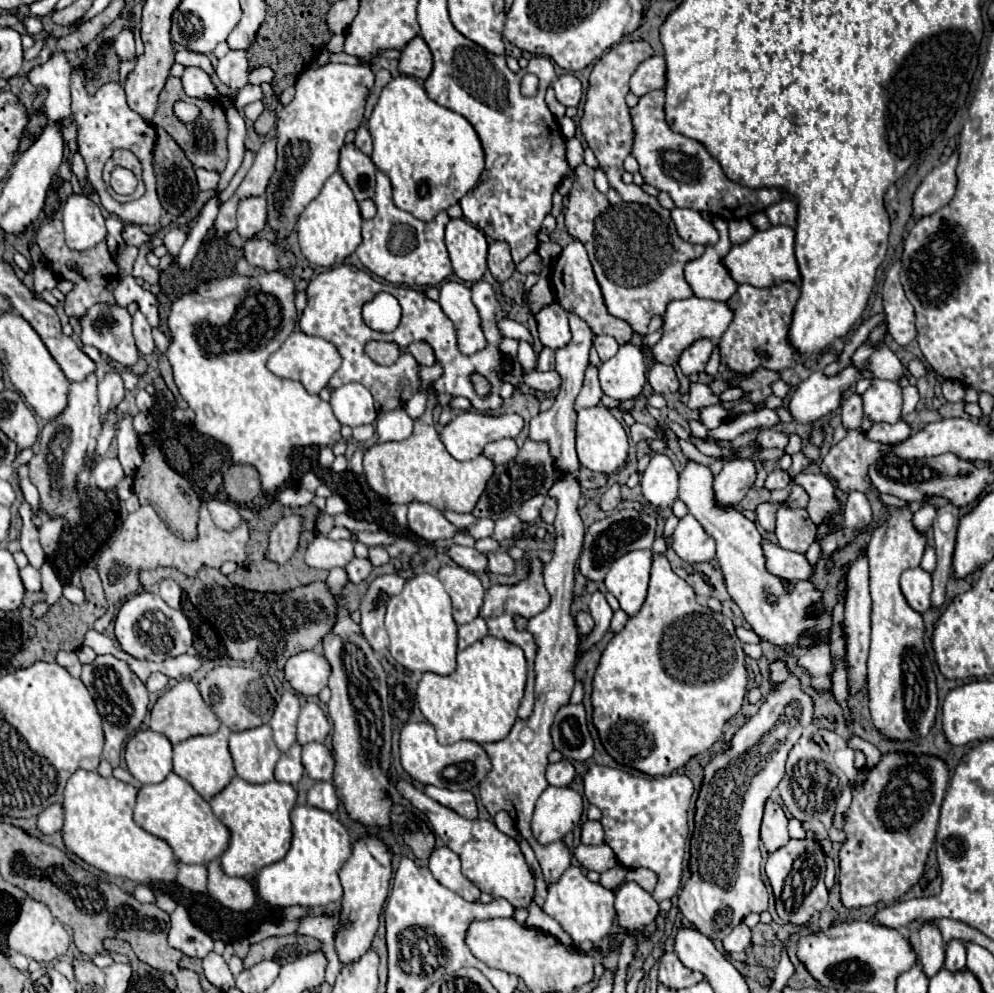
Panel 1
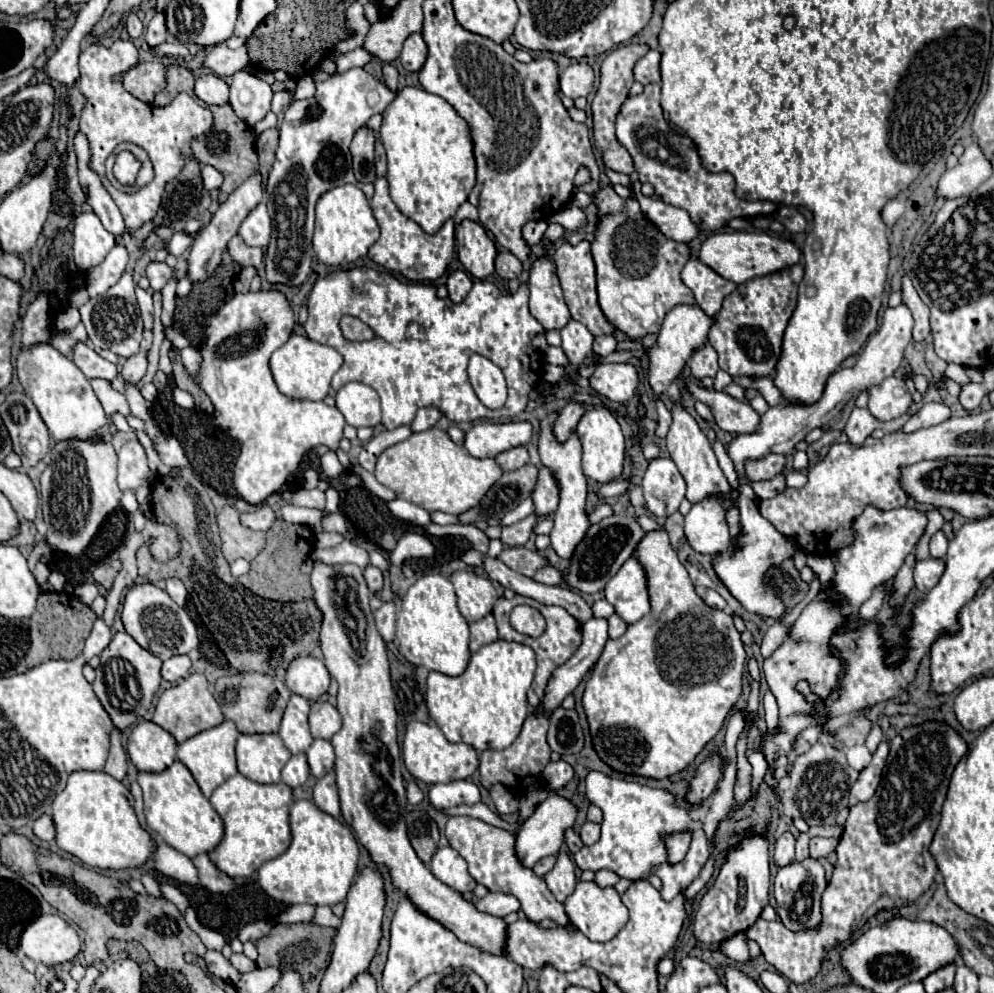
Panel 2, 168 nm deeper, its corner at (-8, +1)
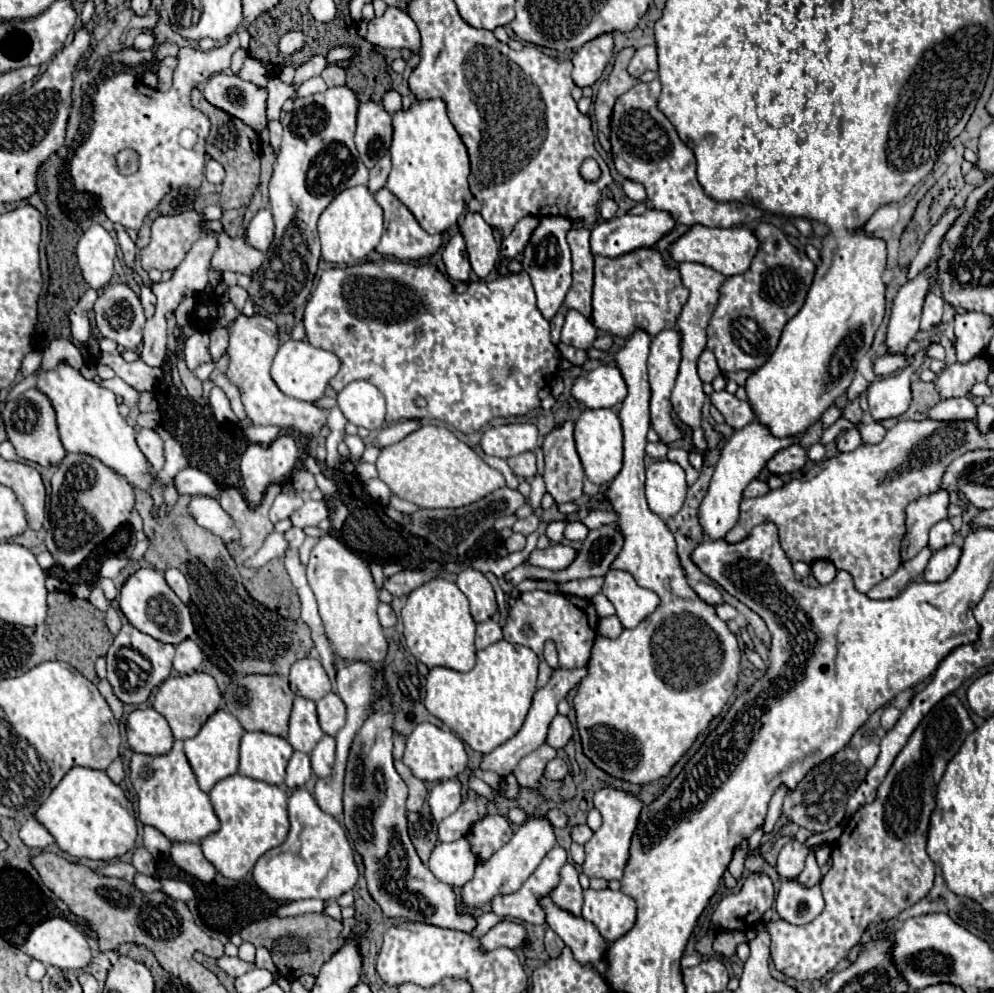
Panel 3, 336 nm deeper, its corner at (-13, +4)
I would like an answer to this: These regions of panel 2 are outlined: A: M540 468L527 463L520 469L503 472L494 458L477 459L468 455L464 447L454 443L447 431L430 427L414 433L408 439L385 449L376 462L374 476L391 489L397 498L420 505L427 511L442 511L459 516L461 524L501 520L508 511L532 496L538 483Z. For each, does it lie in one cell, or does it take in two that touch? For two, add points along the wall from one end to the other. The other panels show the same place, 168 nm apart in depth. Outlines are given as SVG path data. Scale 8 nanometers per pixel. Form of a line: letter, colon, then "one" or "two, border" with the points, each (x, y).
A: two, border (503, 472), (486, 491), (481, 500), (459, 516)

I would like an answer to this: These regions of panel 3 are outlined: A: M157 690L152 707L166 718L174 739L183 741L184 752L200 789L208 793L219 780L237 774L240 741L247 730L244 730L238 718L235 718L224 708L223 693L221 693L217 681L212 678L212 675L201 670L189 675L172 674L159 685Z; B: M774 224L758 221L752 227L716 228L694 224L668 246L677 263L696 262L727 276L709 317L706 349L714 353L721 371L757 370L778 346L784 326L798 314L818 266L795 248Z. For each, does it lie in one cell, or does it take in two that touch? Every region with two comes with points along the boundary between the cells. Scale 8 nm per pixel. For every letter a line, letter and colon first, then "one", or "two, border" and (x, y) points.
A: two, border (222, 706), (203, 723), (196, 735), (182, 740)
B: two, border (752, 227), (752, 234), (758, 242), (755, 253), (743, 272), (727, 277)

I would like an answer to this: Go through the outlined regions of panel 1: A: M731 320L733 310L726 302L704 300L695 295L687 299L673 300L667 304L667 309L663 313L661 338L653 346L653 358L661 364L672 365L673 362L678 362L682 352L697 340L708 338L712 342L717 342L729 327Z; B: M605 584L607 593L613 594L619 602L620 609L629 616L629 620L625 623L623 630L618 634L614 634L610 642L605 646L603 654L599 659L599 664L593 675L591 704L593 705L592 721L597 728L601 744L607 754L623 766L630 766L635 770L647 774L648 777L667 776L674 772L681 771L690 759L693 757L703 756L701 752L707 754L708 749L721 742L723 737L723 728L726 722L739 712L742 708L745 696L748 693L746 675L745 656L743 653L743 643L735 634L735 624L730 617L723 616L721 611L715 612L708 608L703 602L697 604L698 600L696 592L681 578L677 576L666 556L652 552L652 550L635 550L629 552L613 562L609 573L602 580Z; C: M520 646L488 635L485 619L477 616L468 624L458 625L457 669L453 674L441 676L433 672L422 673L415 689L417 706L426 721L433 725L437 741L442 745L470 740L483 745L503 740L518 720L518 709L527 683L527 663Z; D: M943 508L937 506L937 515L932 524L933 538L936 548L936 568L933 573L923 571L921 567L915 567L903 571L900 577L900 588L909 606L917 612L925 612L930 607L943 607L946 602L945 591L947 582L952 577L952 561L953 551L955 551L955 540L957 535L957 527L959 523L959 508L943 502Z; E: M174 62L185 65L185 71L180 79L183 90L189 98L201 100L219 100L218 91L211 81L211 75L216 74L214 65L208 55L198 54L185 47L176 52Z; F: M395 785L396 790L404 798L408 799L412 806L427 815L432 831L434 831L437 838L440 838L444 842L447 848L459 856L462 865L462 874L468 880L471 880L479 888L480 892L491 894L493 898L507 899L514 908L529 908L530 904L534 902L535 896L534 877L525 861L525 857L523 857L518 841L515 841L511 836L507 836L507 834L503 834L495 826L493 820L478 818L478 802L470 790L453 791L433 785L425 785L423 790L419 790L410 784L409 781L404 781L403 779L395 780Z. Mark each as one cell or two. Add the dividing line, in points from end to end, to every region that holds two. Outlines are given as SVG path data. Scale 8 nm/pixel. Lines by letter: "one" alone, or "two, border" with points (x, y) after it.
A: one
B: two, border (653, 552), (651, 554), (646, 595), (638, 611), (630, 618)
C: two, border (488, 635), (484, 635), (458, 651)
D: two, border (932, 573), (930, 596), (932, 606)
E: two, border (186, 67), (197, 66), (204, 69), (210, 75)
F: two, border (422, 790), (442, 805), (465, 817), (477, 817)

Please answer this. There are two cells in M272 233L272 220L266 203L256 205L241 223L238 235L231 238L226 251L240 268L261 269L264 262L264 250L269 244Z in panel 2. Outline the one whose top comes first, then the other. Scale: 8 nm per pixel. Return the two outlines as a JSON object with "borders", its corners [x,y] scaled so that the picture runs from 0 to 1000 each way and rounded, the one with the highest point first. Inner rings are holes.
{"borders":[[[[268,204],[258,206],[248,220],[242,225],[239,236],[242,236],[246,246],[251,248],[268,250],[274,235],[274,222],[271,218]]],[[[242,236],[232,240],[227,251],[230,258],[233,259],[235,264],[238,264],[241,270],[252,268],[259,271],[265,269],[266,252],[263,249],[247,247]]]]}

